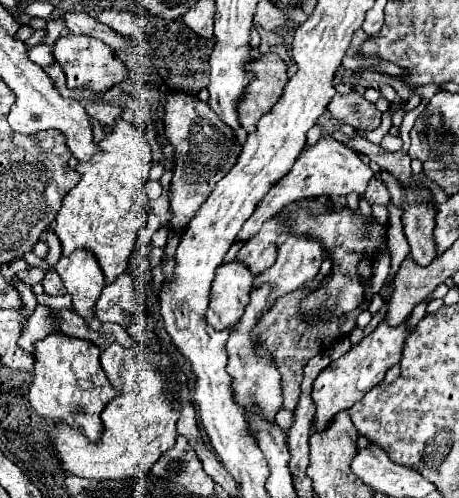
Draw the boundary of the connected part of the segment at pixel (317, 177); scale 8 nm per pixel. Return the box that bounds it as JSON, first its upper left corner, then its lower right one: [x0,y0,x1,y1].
[235,136,373,242]

